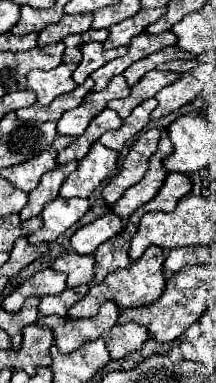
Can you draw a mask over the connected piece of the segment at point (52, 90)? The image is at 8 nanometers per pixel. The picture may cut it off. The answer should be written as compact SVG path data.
M60 64L56 70L32 70L32 74L26 76L26 88L34 90L38 96L38 102L42 106L48 106L56 96L72 92L76 88L76 82L72 80L72 72L78 64Z

